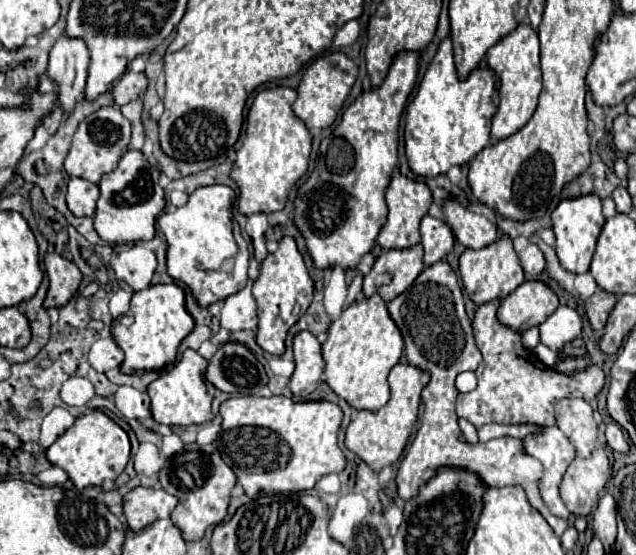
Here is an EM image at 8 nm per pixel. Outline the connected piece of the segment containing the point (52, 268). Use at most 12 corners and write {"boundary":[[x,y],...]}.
{"boundary":[[58,253],[44,257],[50,287],[44,307],[60,309],[78,291],[82,273]]}

